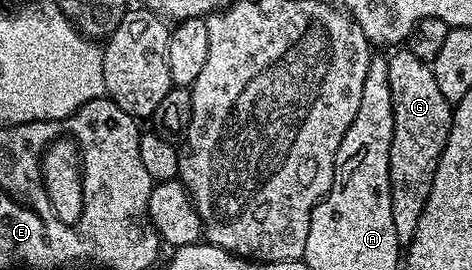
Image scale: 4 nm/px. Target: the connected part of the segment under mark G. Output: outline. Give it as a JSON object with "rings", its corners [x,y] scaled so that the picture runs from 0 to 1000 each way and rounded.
{"rings":[[[864,178],[835,181],[822,219],[833,374],[833,515],[824,611],[833,715],[828,800],[837,811],[837,874],[852,904],[864,904],[879,874],[879,844],[888,844],[888,800],[896,800],[930,578],[939,578],[939,548],[947,533],[960,415],[956,381],[930,330],[911,233],[888,222],[888,207],[879,207]]]}

